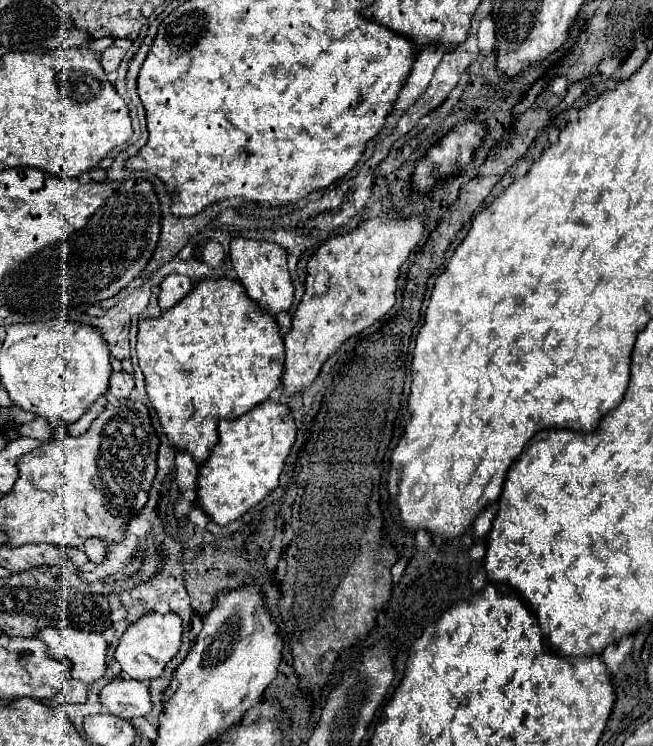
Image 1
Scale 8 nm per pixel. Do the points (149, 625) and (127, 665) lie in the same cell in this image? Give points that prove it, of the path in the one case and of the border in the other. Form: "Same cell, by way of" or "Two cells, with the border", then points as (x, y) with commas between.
Same cell, by way of (152, 631), (135, 648)

